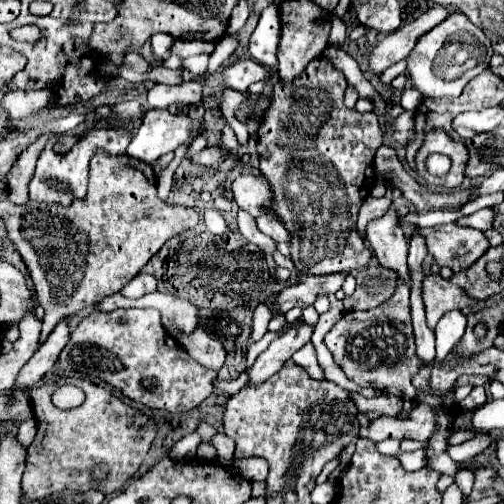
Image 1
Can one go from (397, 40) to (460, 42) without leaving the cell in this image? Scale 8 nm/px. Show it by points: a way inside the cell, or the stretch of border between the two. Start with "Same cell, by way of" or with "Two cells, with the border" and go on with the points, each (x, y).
Two cells, with the border (406, 59), (414, 48), (418, 37), (429, 33), (430, 29), (433, 29), (438, 23), (445, 21), (452, 11)

